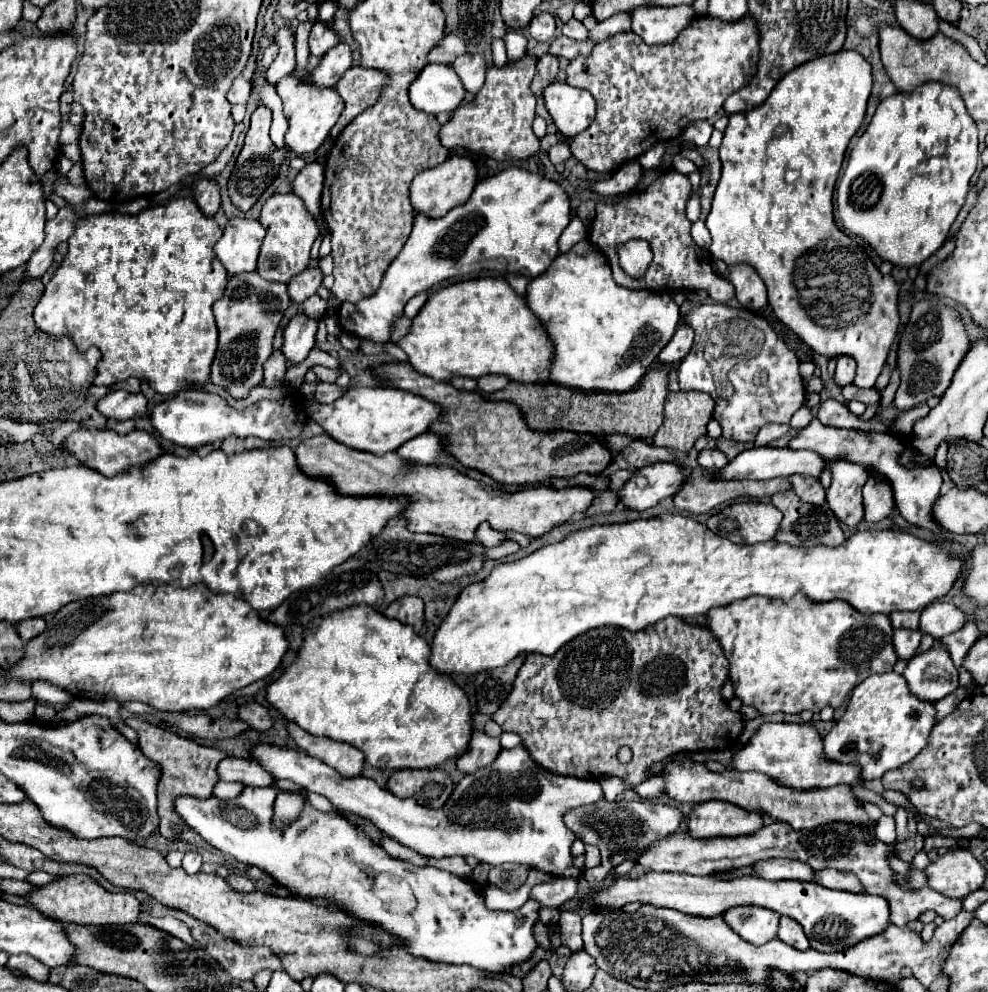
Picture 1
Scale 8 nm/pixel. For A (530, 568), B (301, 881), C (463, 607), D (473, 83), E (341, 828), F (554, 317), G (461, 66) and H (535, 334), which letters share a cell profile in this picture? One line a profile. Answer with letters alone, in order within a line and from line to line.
A C
B E
D G
F
H

